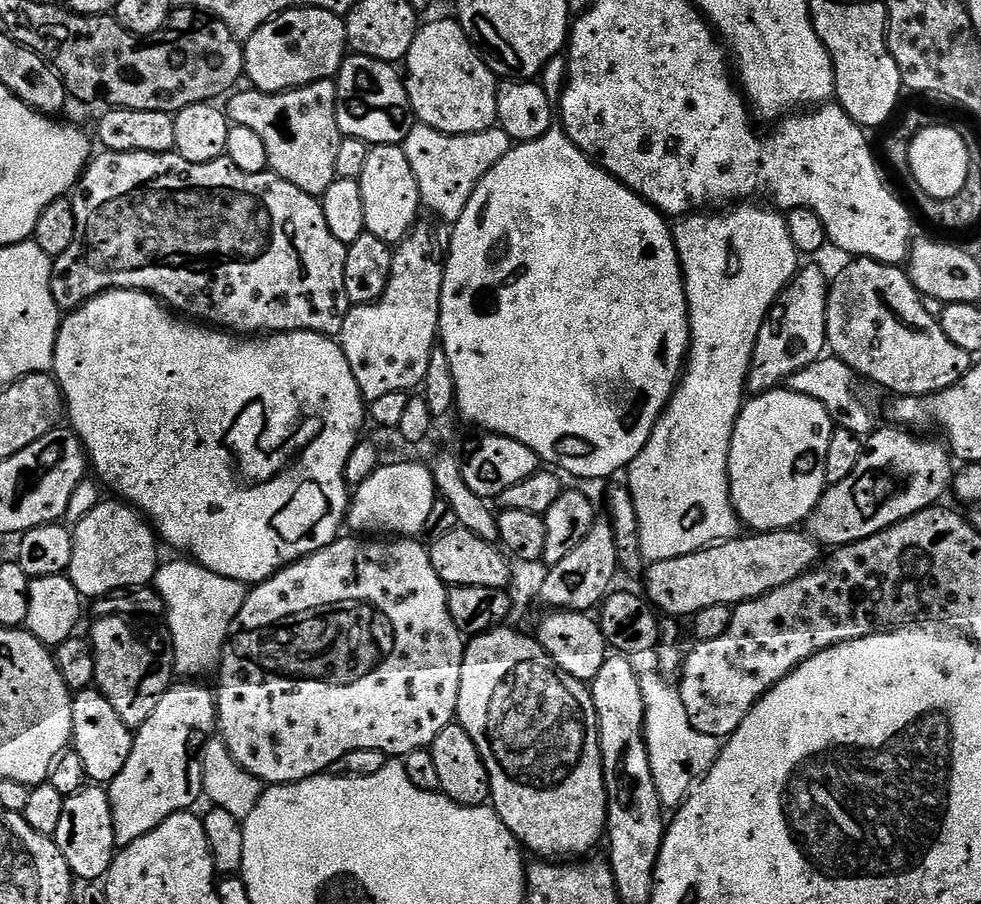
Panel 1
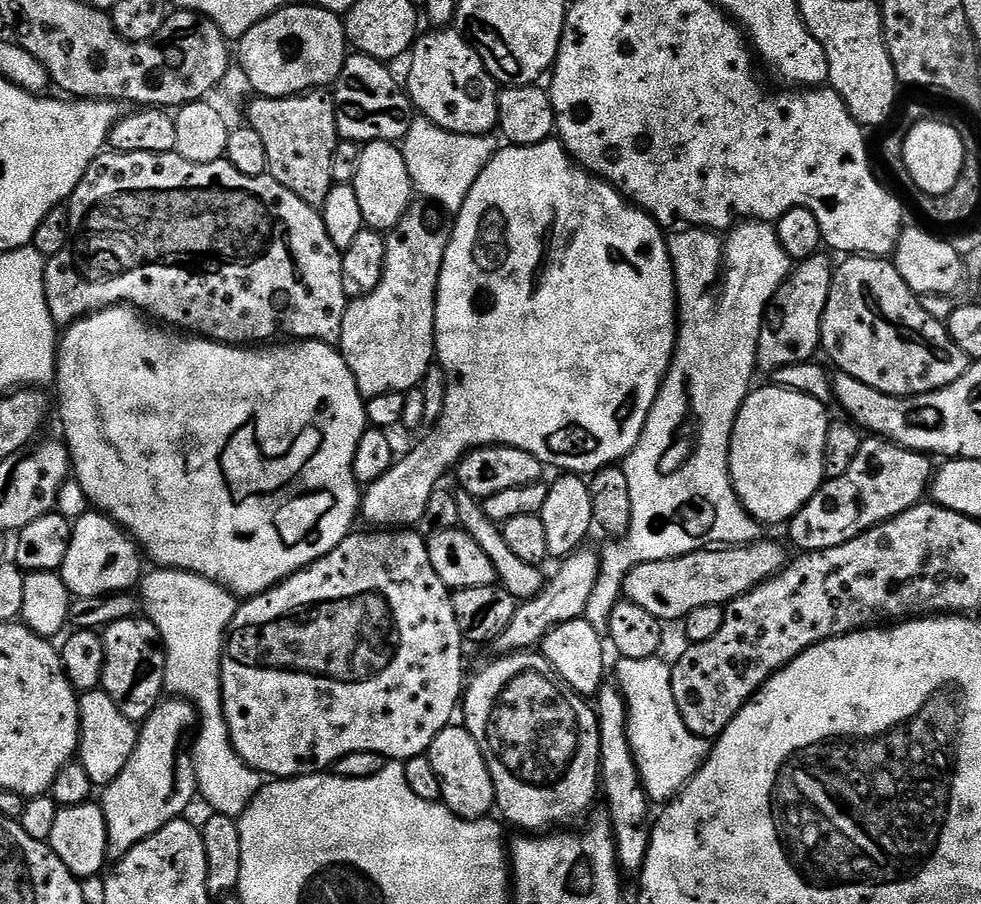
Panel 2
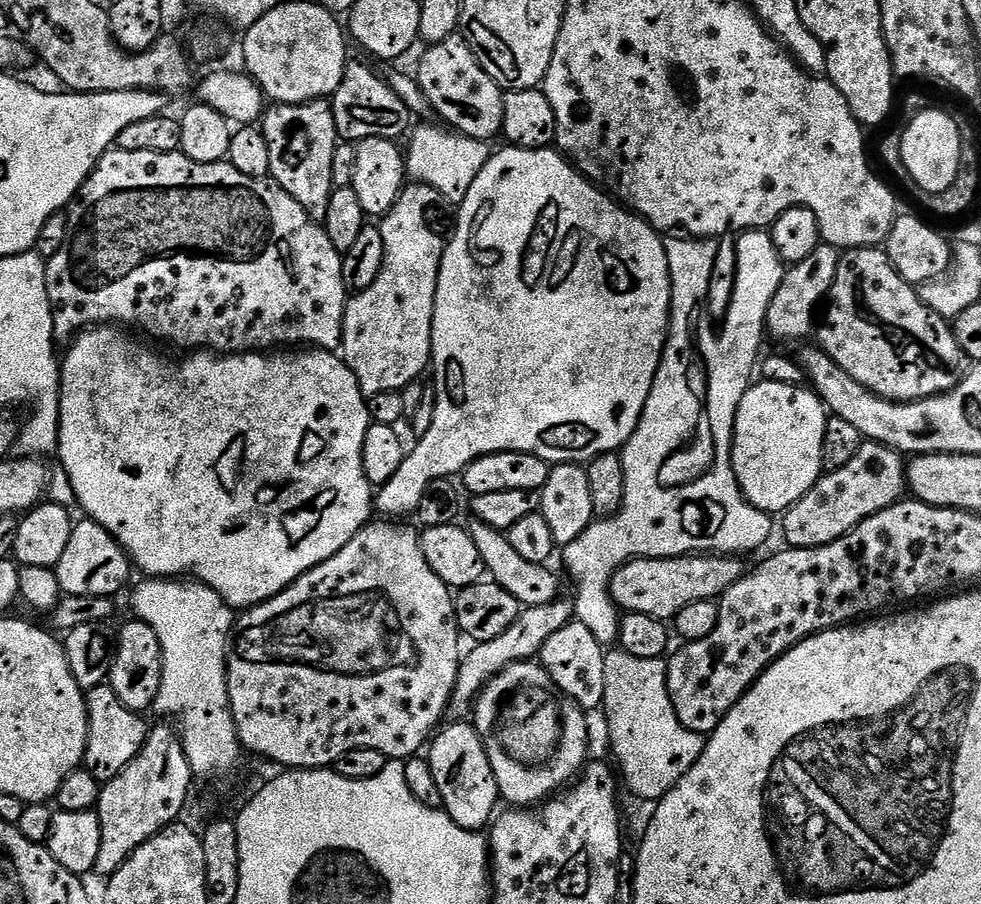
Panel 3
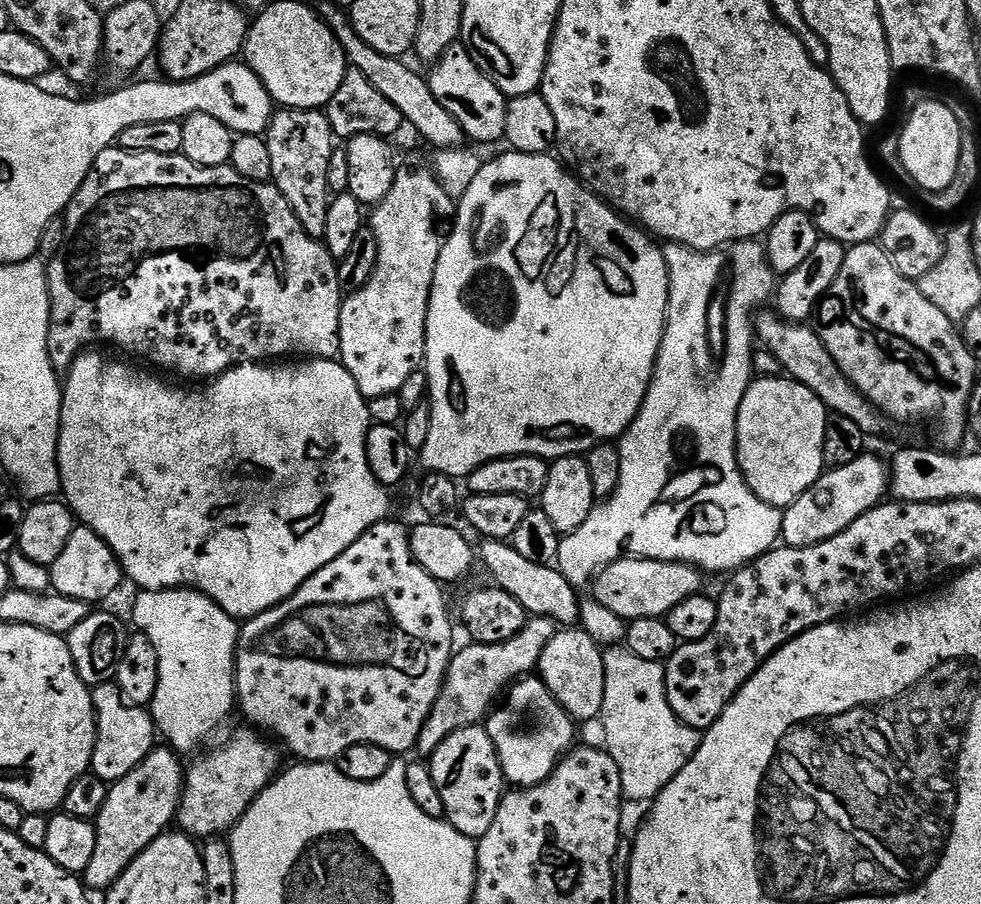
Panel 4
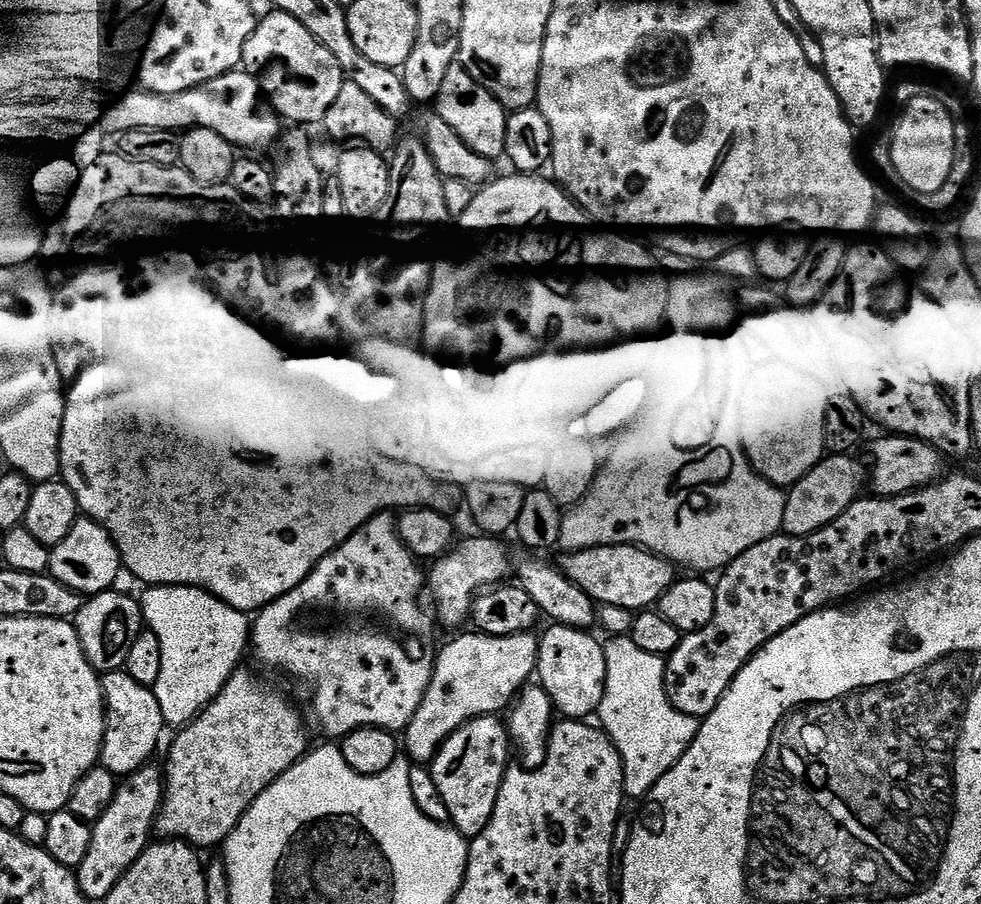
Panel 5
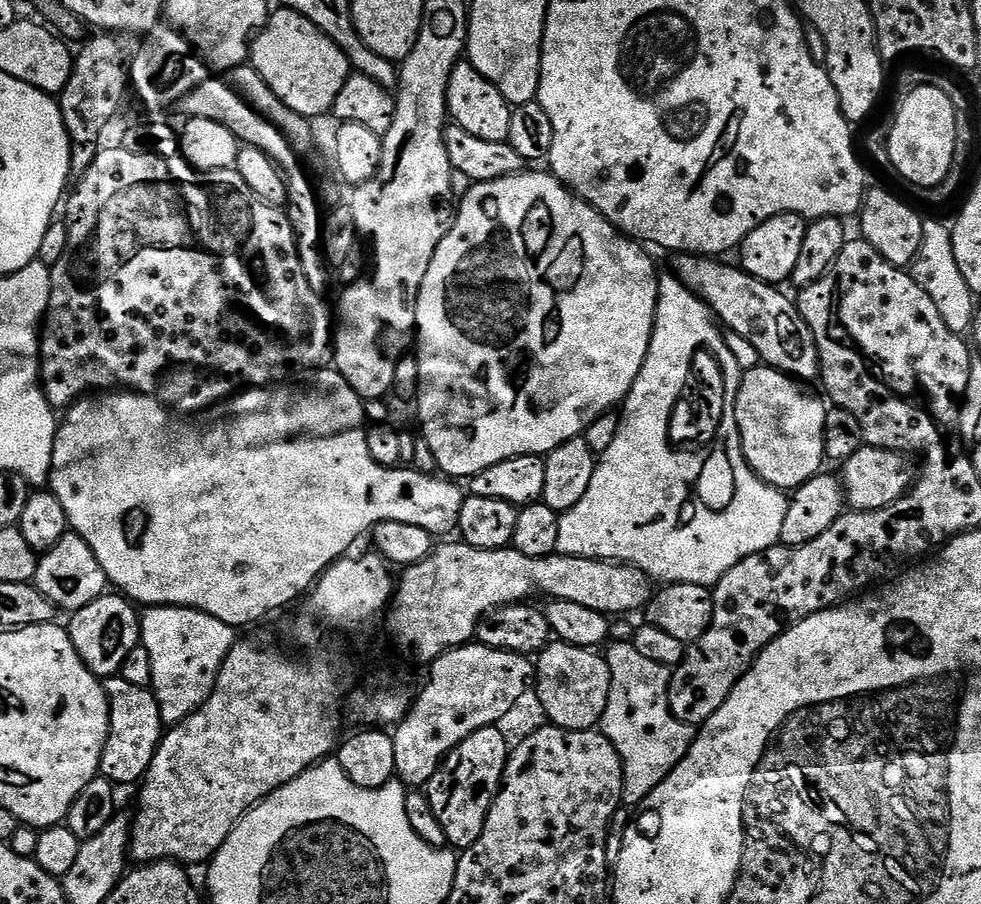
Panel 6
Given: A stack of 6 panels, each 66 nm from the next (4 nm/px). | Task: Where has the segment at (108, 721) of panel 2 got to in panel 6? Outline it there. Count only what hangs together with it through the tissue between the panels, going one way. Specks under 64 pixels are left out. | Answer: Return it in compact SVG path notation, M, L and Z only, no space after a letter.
M118 674L103 681L104 693L108 696L108 741L102 754L99 775L106 777L117 786L139 785L148 772L150 762L166 731L164 719L160 717L156 695L148 688L133 686Z

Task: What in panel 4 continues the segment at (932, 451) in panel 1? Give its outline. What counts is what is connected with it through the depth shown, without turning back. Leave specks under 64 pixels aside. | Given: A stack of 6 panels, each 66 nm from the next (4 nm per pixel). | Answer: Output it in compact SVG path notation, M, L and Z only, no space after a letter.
M853 455L850 462L828 468L814 486L807 488L793 504L783 509L780 540L789 548L805 548L826 542L826 538L834 538L834 534L842 534L846 526L869 515L885 499L889 484L890 472L885 461L883 464L876 456Z

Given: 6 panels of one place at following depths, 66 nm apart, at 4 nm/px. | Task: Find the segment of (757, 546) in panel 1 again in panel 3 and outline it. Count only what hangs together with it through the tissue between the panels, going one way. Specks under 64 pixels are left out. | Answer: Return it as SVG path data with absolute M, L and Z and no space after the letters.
M693 554L667 556L661 560L630 560L622 564L608 583L613 605L621 613L646 614L655 620L671 621L686 606L703 600L715 601L724 595L734 582L744 577L743 559L723 554Z

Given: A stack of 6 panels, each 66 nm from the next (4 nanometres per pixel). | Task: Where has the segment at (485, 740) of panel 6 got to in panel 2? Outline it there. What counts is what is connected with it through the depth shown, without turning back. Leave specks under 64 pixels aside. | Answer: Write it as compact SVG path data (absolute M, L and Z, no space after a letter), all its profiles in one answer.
M444 728L434 738L426 755L434 766L434 774L438 774L440 800L454 815L461 816L464 820L482 820L491 813L488 811L493 811L496 802L494 782L490 778L486 758L467 728Z

